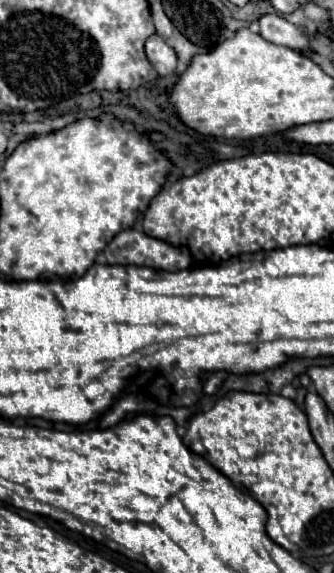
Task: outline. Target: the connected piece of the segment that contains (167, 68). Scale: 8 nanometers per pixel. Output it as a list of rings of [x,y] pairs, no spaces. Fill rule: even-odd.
[[[153,34],[147,38],[145,54],[147,54],[147,60],[153,64],[153,68],[159,72],[159,76],[169,76],[175,72],[177,54],[171,46],[167,46],[167,42],[161,36]]]

